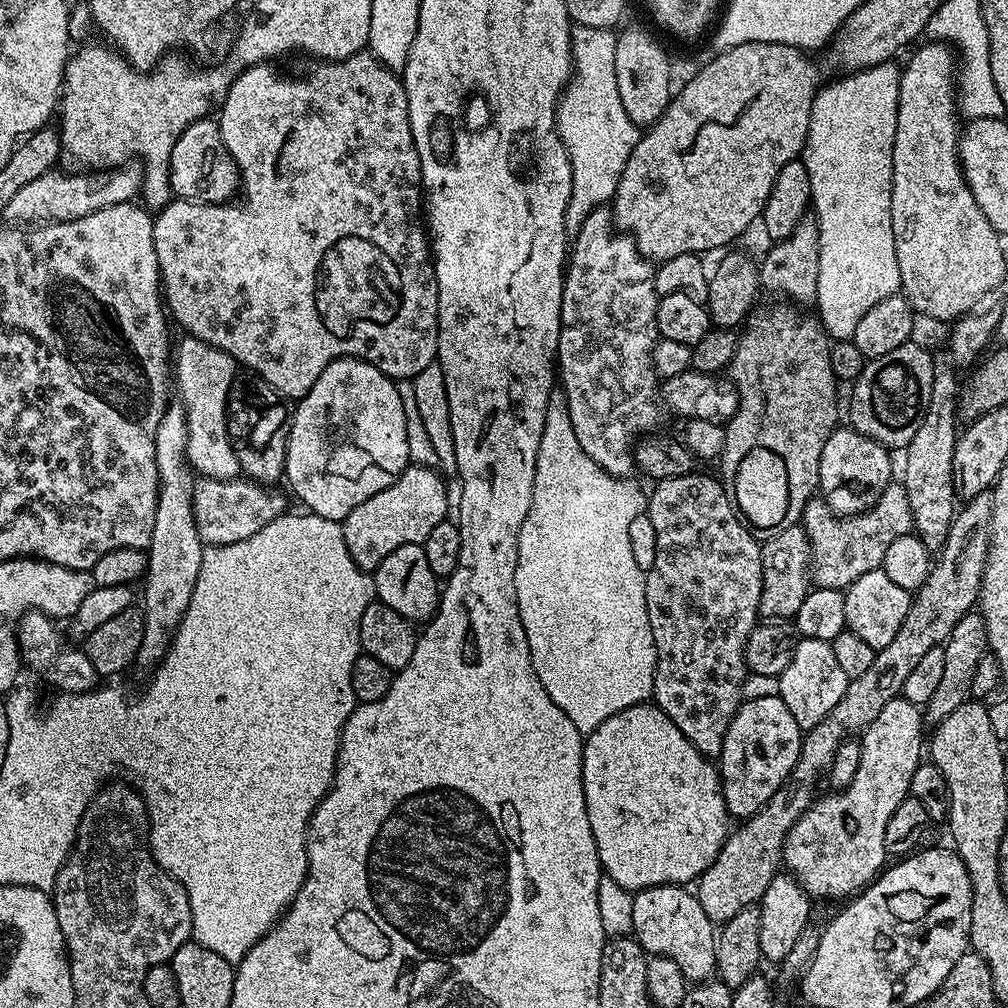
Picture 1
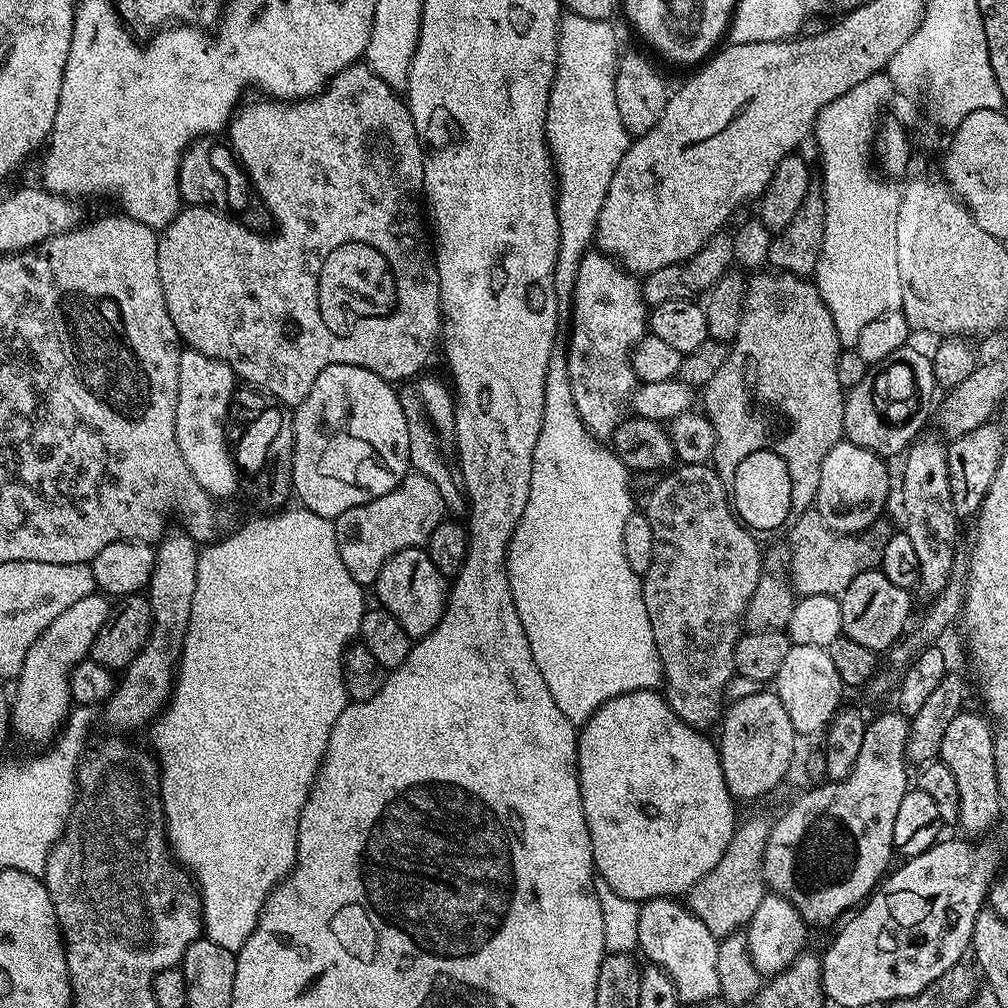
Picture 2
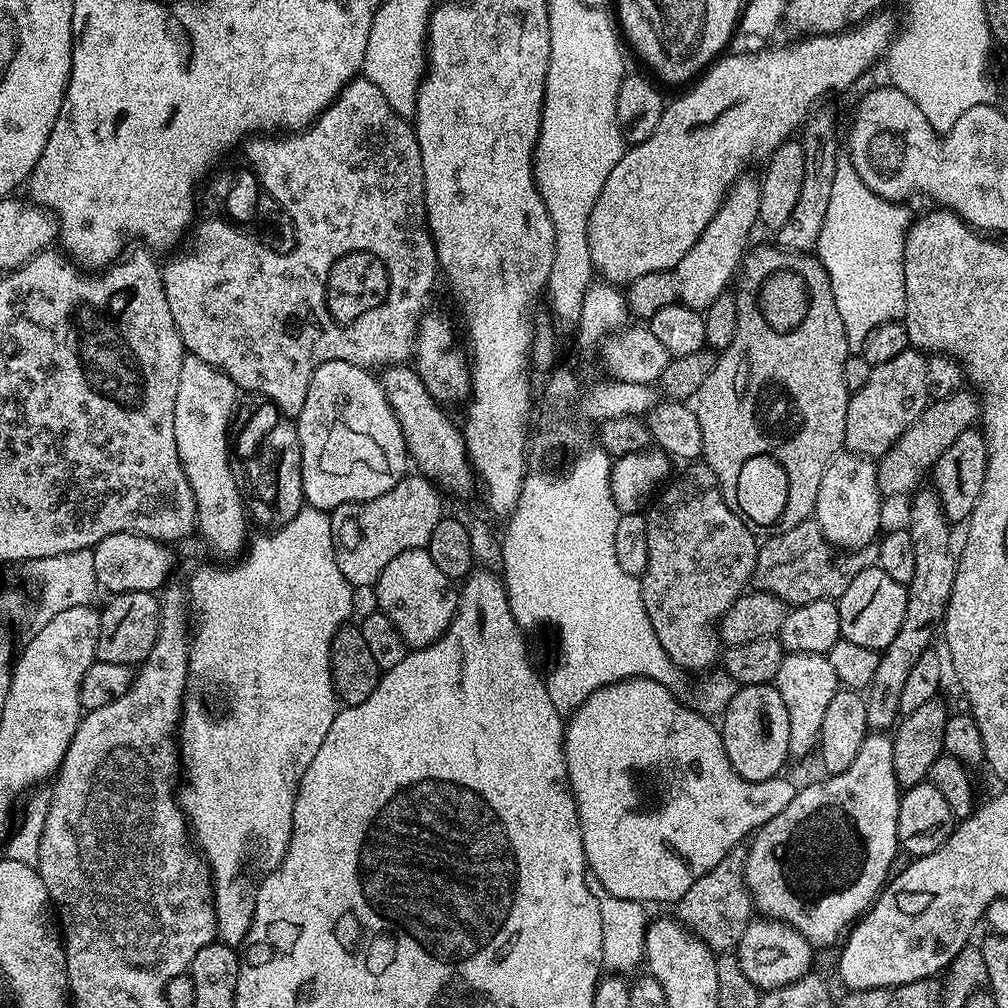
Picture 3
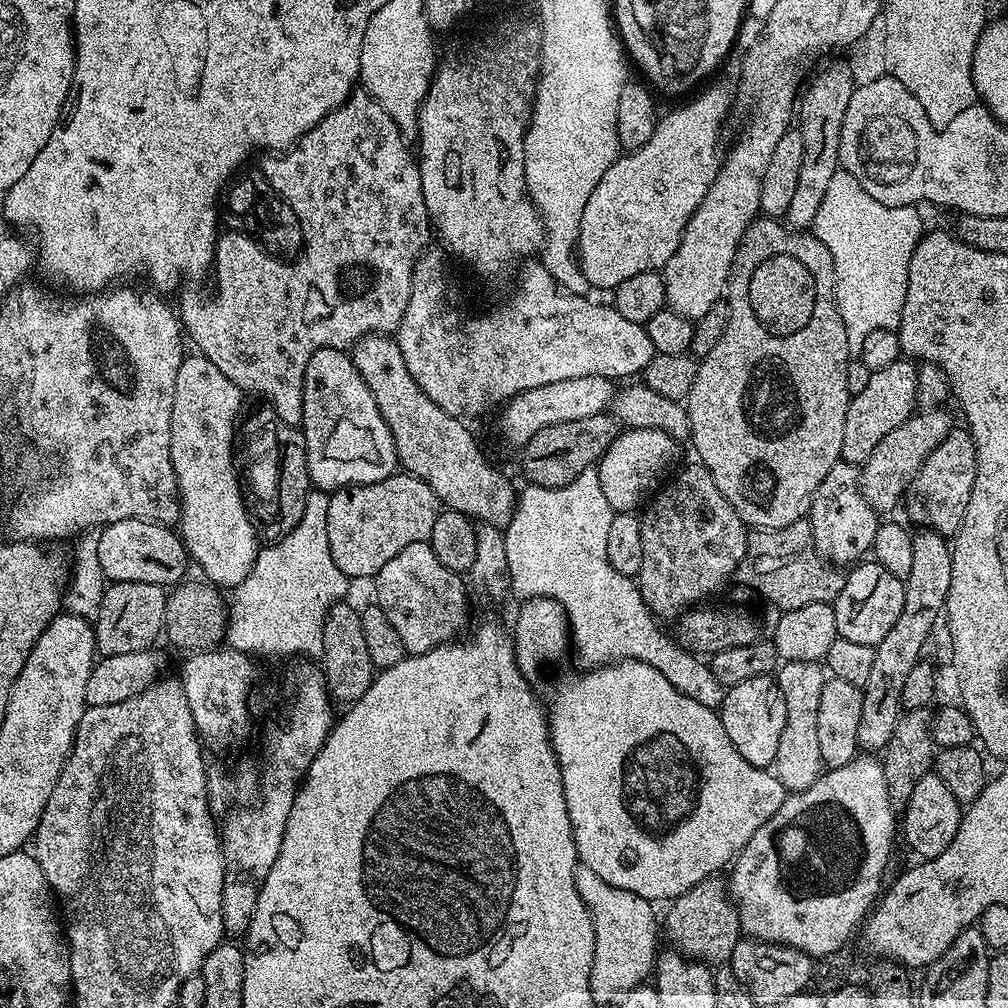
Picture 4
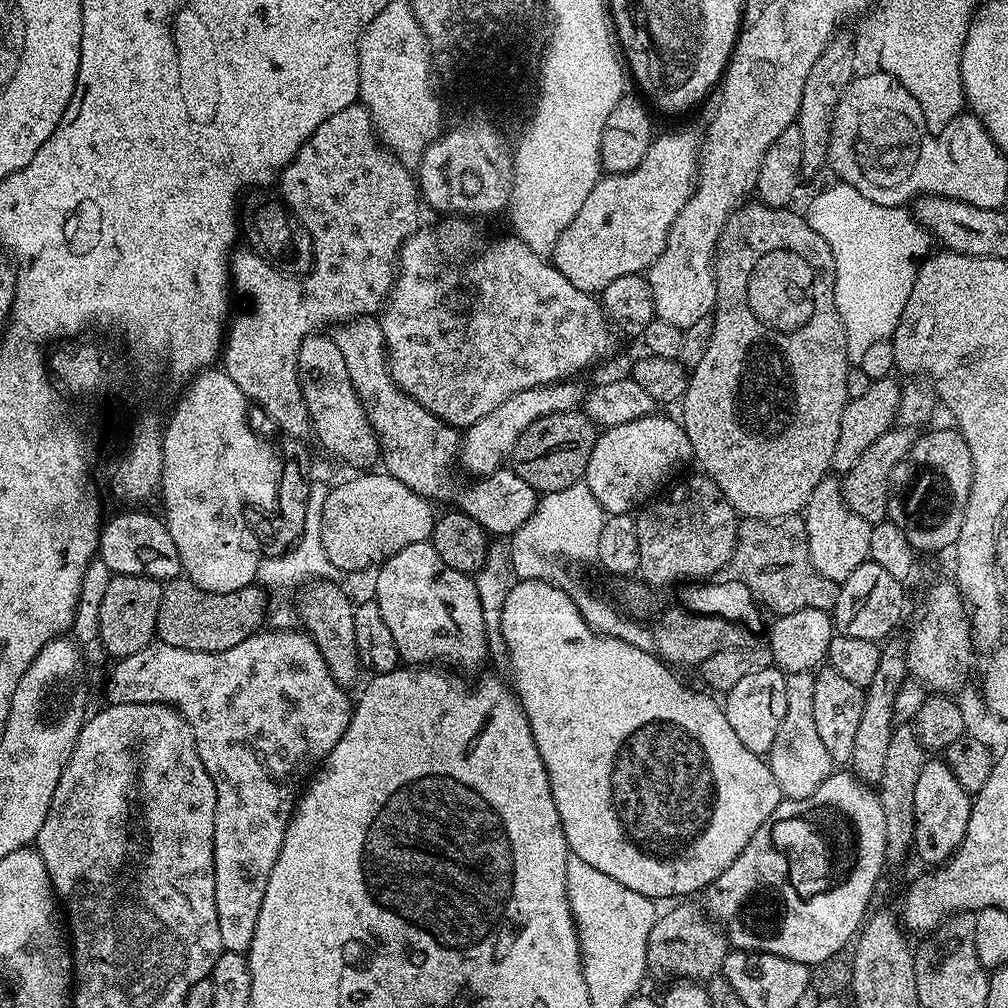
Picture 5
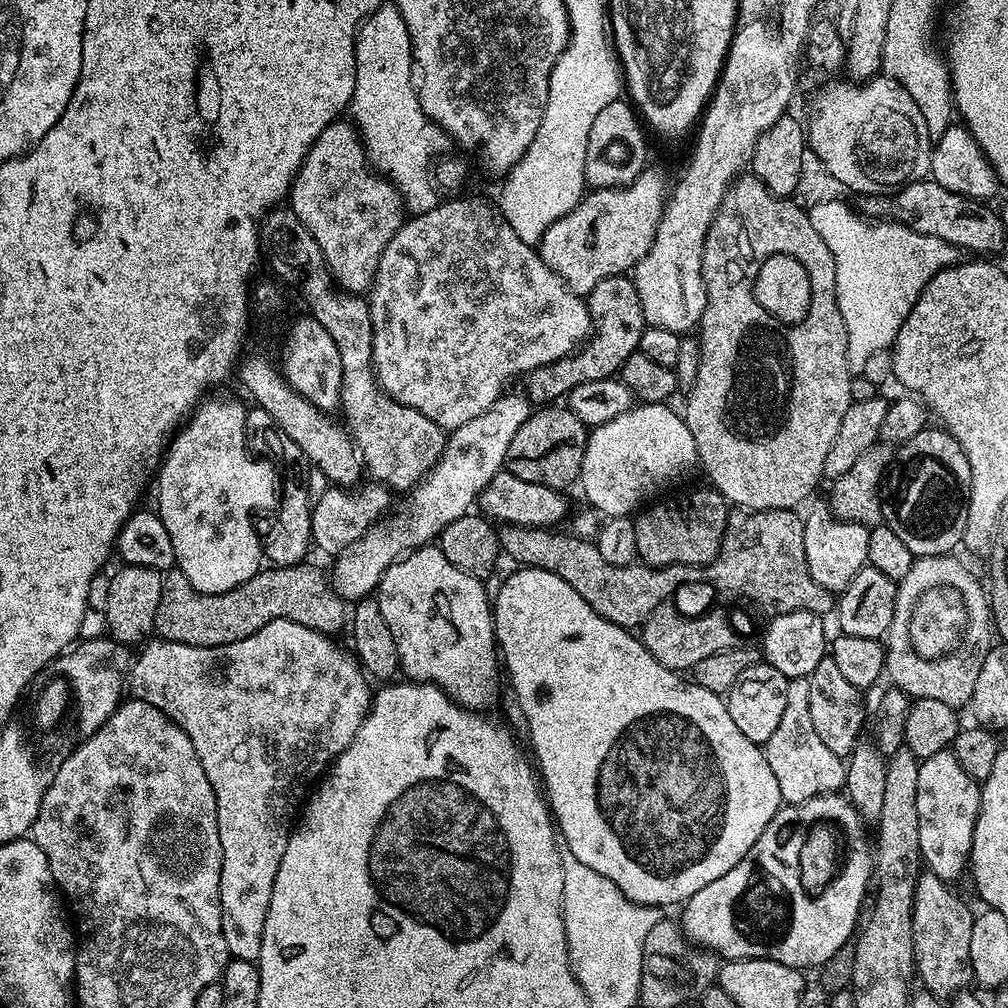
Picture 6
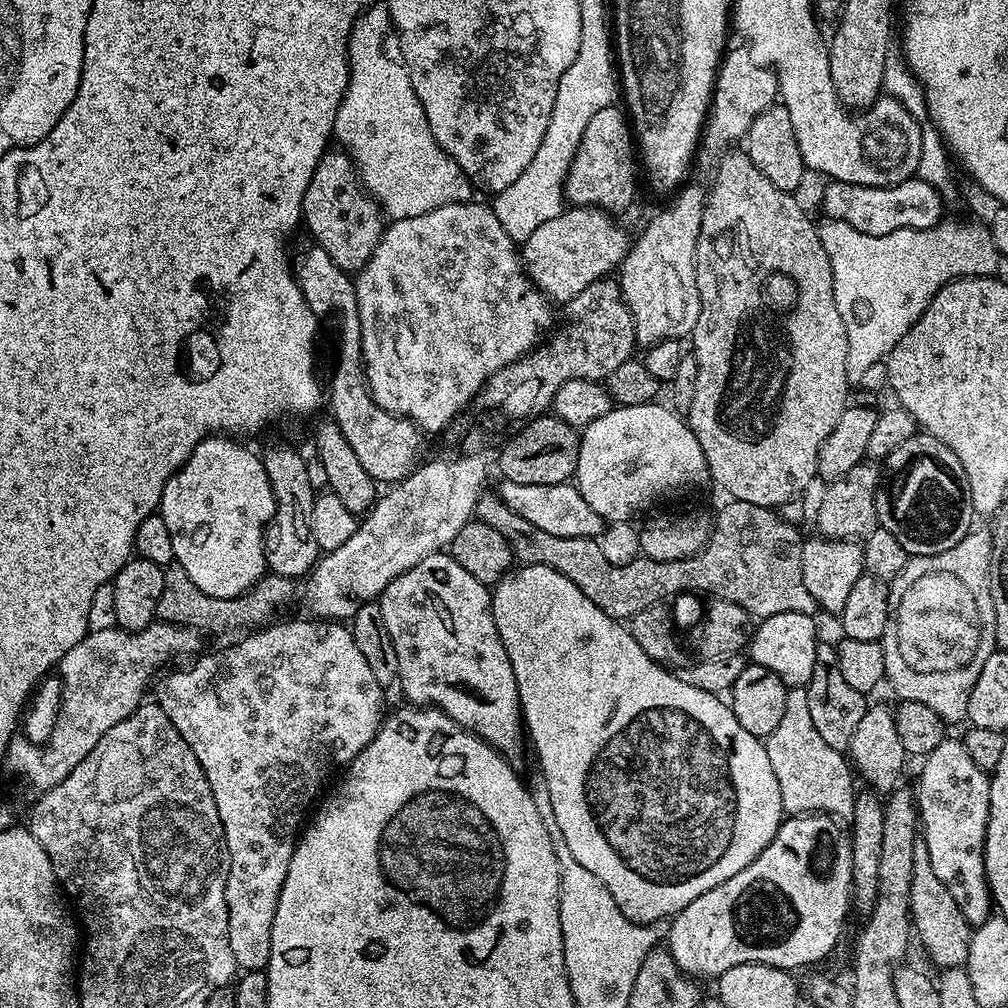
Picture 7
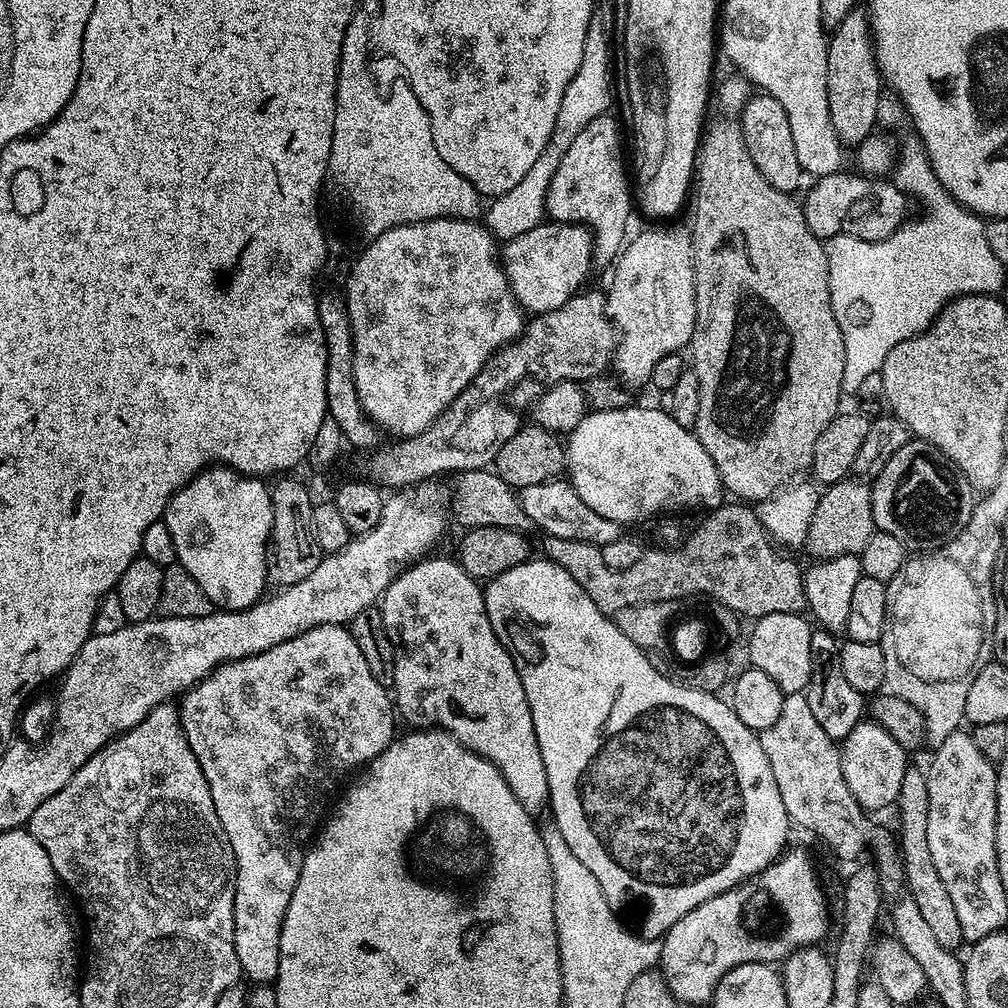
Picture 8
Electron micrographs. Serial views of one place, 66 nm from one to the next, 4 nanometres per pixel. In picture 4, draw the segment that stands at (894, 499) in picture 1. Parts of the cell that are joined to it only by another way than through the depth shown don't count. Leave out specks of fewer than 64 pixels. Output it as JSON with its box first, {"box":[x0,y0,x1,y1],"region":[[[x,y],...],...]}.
{"box":[735,518,845,612],"region":[[[805,518],[785,528],[756,530],[749,535],[748,549],[736,570],[735,579],[753,588],[780,612],[814,606],[814,602],[832,604],[842,594],[845,573],[820,555],[810,522]]]}

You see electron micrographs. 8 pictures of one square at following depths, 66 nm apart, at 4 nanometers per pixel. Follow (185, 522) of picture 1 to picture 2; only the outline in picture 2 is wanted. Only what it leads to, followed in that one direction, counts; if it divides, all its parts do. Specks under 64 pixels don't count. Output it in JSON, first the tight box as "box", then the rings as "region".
{"box":[106,531,198,729],"region":[[[169,531],[156,548],[154,574],[146,589],[152,607],[152,629],[146,646],[142,646],[138,658],[123,669],[121,676],[124,677],[119,677],[114,695],[106,702],[108,720],[116,728],[143,729],[155,720],[167,705],[176,682],[180,651],[190,622],[190,606],[194,606],[194,586],[198,582],[198,544],[187,532],[175,531]]]}

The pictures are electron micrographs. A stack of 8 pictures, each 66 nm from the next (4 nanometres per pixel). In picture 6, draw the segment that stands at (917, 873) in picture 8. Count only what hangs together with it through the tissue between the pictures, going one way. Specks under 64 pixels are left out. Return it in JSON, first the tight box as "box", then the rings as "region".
{"box":[912,871,974,998],"region":[[[921,871],[914,890],[912,907],[912,945],[914,946],[915,975],[923,991],[941,998],[951,998],[973,983],[970,966],[970,930],[974,912],[960,896],[951,892],[949,881],[938,874]]]}

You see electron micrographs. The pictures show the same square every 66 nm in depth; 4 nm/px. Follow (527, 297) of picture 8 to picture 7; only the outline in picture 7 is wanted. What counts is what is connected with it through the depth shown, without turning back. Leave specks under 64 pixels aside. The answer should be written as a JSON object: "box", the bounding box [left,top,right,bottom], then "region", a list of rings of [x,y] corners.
{"box":[522,206,630,301],"region":[[[572,206],[560,212],[558,218],[542,222],[530,238],[522,242],[522,263],[528,279],[548,297],[549,301],[573,300],[590,282],[605,279],[615,273],[630,247],[630,236],[603,208]]]}

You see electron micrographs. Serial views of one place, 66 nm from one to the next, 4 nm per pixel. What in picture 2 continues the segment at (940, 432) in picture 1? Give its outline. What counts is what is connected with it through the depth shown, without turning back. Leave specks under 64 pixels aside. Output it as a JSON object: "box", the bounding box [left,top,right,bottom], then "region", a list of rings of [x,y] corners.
{"box":[900,435,958,598],"region":[[[921,435],[908,445],[906,455],[903,457],[903,460],[905,459],[904,477],[900,480],[900,508],[904,511],[902,530],[910,538],[916,557],[918,557],[918,566],[920,567],[918,592],[921,592],[924,598],[931,598],[939,594],[953,577],[952,567],[956,564],[956,523],[958,523],[954,502],[950,498],[948,444],[939,435],[928,435]]]}

